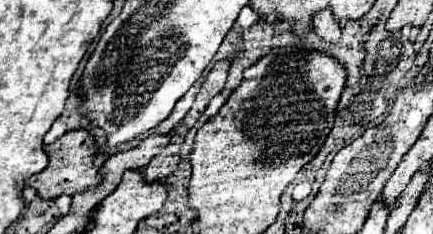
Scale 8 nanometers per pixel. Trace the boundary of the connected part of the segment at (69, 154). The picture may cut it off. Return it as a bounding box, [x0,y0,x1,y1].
[26,129,102,199]

